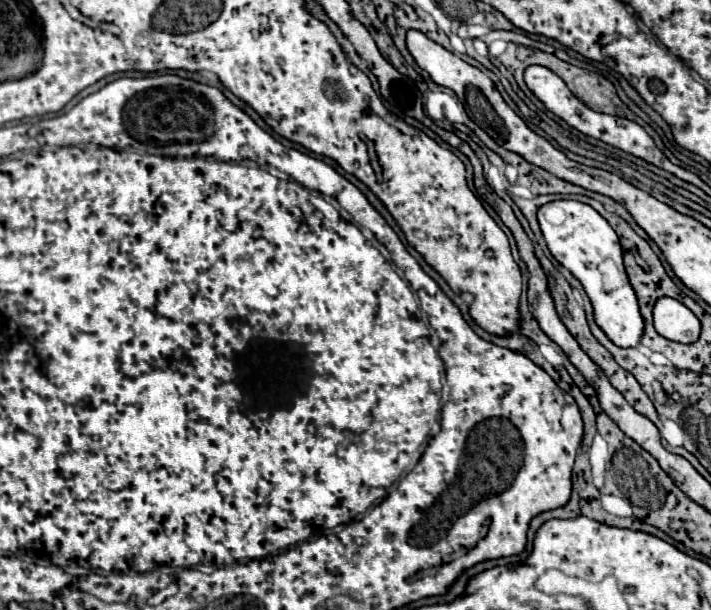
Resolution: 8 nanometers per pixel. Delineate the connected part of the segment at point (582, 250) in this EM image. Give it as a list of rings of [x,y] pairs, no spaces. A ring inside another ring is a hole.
[[[555,200],[539,208],[539,226],[547,248],[585,288],[595,310],[597,326],[619,348],[635,348],[643,336],[643,318],[637,296],[623,268],[623,252],[615,230],[589,204],[577,200]],[[607,268],[607,274],[605,274]]]

